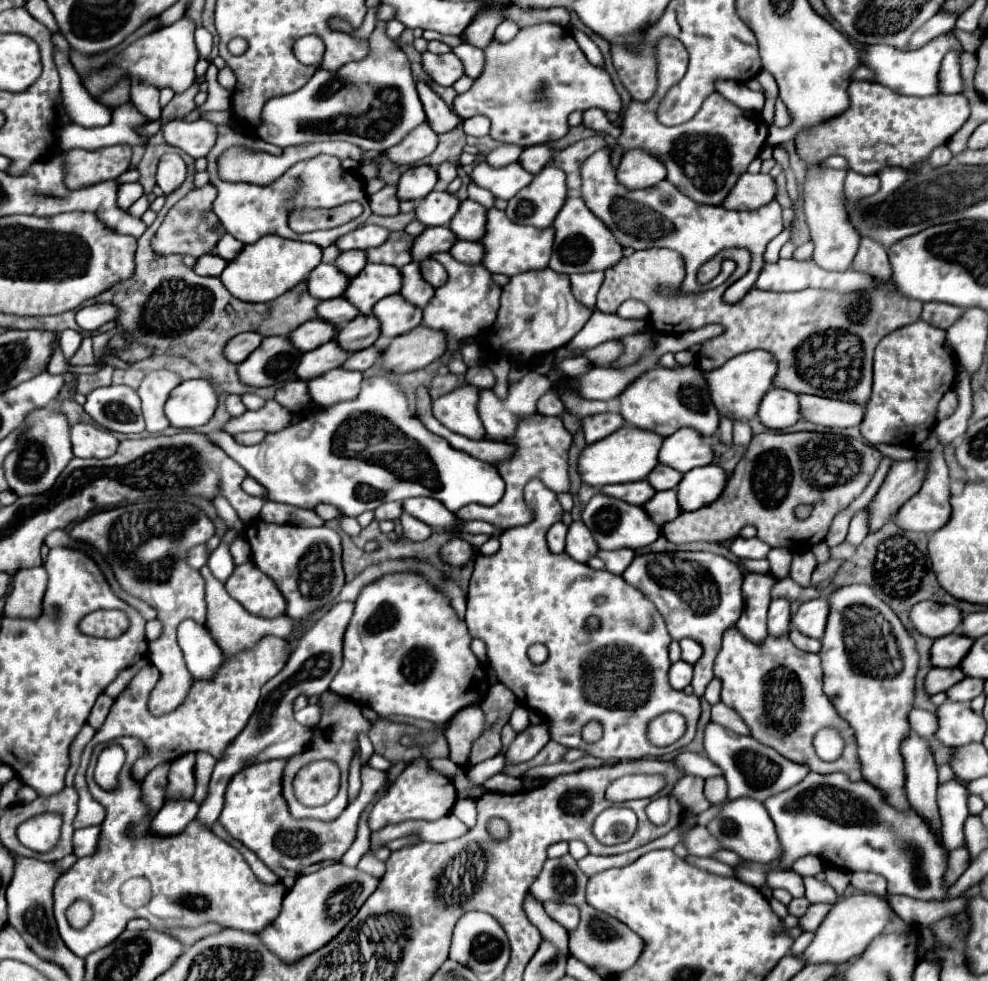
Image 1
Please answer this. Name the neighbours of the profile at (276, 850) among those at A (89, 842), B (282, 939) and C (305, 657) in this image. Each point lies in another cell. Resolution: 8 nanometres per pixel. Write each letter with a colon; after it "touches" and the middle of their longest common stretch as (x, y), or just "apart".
A: apart
B: touches (318, 870)
C: touches (238, 772)

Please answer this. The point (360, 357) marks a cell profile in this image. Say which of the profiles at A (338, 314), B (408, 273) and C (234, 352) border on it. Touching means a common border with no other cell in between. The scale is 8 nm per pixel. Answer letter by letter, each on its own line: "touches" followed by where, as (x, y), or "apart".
A: apart
B: apart
C: apart

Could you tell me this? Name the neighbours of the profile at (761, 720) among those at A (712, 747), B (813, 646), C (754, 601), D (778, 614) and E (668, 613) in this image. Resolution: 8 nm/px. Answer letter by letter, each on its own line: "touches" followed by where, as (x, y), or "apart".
A: touches (779, 752)
B: touches (800, 648)
C: touches (748, 638)
D: touches (776, 636)
E: touches (719, 649)

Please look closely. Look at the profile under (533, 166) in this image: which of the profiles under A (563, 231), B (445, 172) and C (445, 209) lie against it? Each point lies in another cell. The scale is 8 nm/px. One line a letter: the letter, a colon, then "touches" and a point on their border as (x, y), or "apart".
A: apart
B: apart
C: apart

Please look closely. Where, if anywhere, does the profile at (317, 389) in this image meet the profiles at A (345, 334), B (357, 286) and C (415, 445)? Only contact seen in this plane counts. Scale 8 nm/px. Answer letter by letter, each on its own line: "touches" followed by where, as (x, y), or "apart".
A: apart
B: apart
C: touches (347, 400)

